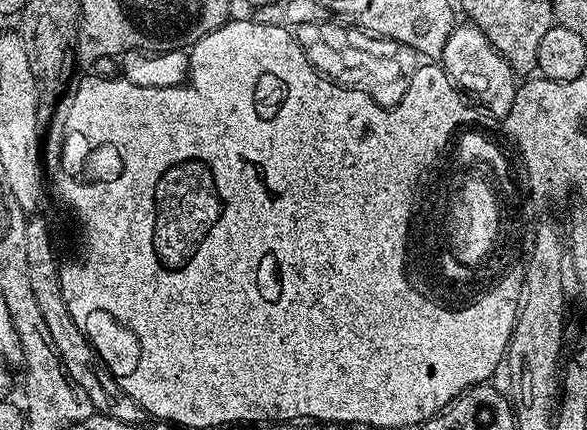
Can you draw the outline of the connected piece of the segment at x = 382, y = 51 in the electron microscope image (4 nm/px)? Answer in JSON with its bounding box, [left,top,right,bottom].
[306,26,440,114]

